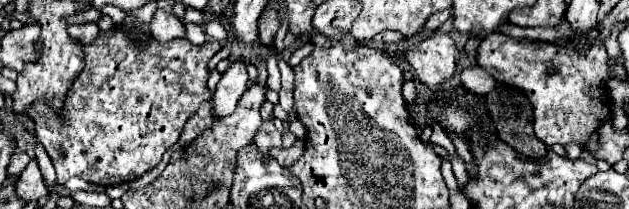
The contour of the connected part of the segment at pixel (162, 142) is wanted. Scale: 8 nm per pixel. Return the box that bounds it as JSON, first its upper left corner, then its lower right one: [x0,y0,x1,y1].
[30,25,222,187]

